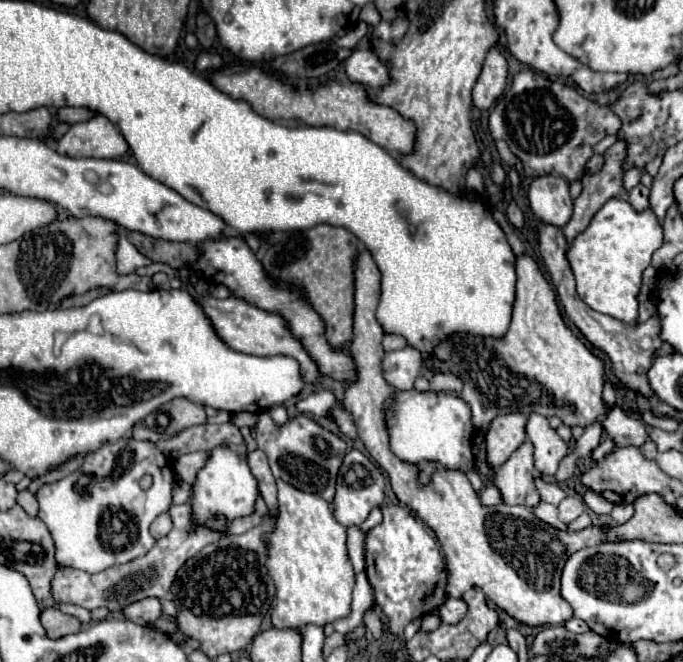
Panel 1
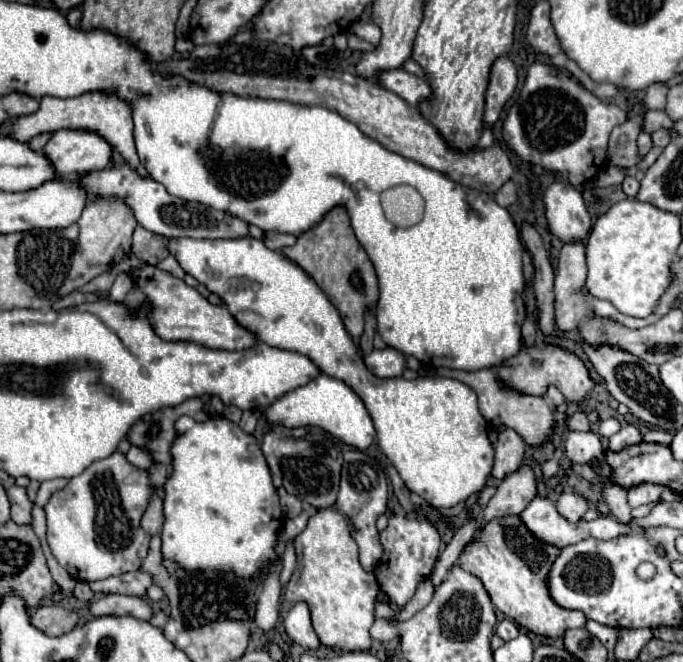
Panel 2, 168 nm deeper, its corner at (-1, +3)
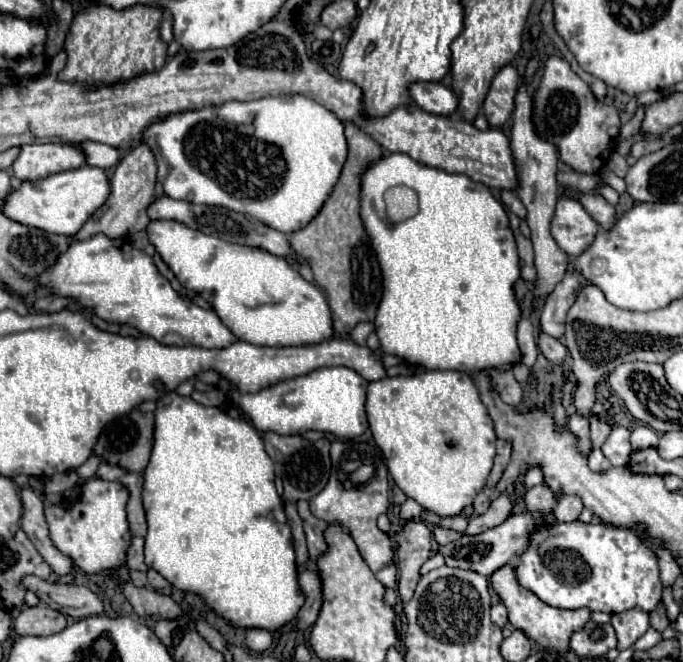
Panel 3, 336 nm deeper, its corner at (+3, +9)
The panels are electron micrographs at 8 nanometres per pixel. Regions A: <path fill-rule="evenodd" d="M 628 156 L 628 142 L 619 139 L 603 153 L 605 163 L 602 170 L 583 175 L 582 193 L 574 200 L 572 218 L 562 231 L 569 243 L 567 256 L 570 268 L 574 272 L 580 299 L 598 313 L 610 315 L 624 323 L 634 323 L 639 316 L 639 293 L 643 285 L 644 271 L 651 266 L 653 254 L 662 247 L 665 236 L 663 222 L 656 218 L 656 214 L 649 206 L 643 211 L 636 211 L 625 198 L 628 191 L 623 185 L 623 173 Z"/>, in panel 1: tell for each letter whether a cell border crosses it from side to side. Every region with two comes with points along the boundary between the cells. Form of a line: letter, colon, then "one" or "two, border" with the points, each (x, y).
A: two, border (624, 198), (622, 196), (610, 198), (593, 215), (586, 228), (570, 244)

